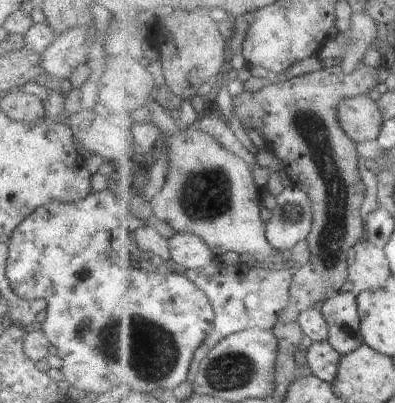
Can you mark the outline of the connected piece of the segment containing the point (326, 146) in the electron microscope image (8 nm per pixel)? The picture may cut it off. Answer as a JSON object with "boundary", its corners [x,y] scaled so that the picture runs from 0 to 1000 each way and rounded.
{"boundary":[[[924,156],[891,181],[843,184],[813,171],[714,206],[696,203],[648,231],[620,226],[595,248],[605,288],[641,288],[620,293],[620,303],[666,325],[678,367],[696,367],[716,392],[747,462],[770,467],[795,501],[795,563],[780,591],[792,615],[792,645],[777,672],[744,677],[732,759],[691,816],[711,859],[732,859],[737,873],[754,868],[775,831],[759,801],[762,777],[813,759],[863,725],[886,695],[881,640],[889,620],[929,588],[929,556],[914,526],[929,457],[914,432],[904,352],[863,308],[861,258],[952,218],[954,194],[954,166]]]}

